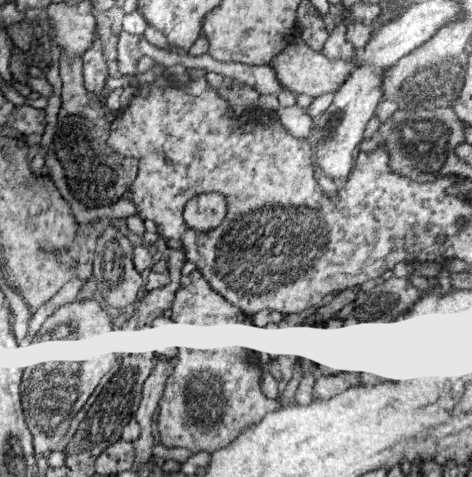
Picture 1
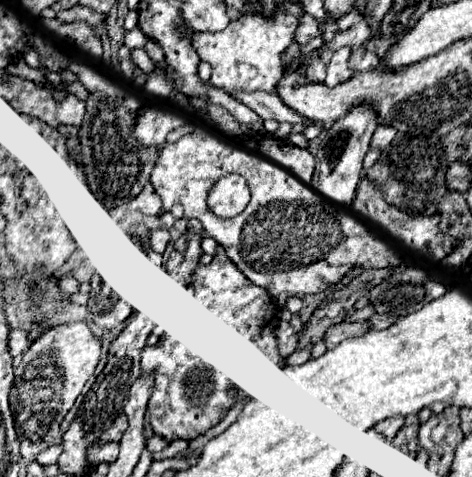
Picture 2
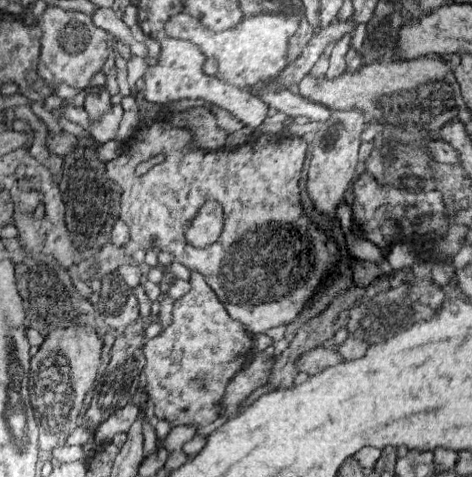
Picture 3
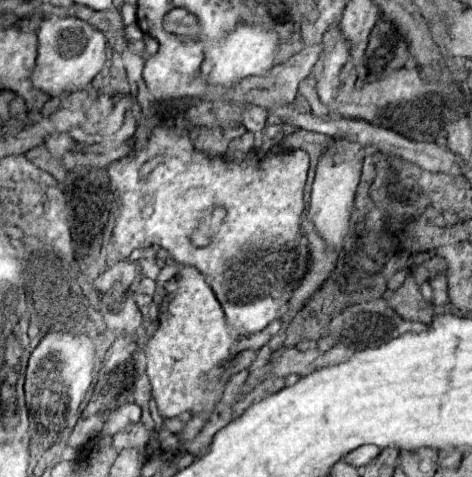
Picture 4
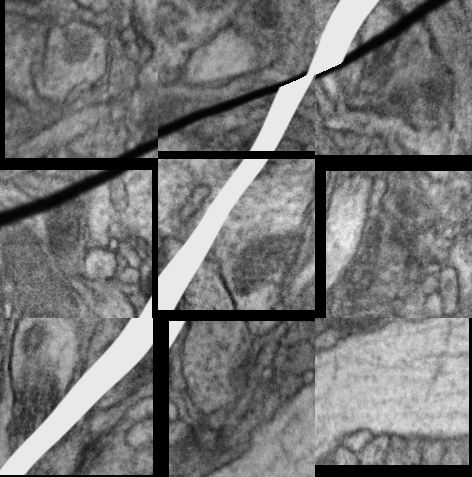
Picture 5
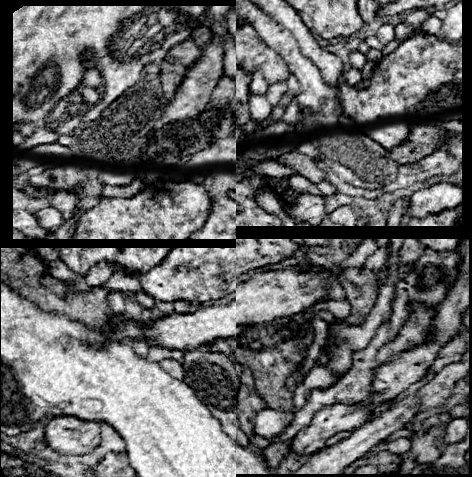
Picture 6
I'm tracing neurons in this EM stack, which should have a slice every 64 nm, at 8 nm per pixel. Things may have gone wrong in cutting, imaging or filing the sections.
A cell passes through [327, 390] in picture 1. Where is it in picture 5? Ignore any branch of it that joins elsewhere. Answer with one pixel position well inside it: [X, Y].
[306, 356]

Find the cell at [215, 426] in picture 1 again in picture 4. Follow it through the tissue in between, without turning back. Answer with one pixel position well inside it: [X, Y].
[190, 352]

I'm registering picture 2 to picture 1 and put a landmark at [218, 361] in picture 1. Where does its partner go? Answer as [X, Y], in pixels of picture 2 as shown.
[238, 321]

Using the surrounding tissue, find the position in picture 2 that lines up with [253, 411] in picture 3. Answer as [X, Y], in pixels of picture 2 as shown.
[246, 414]

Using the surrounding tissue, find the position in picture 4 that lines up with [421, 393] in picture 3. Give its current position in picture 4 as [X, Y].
[422, 392]

